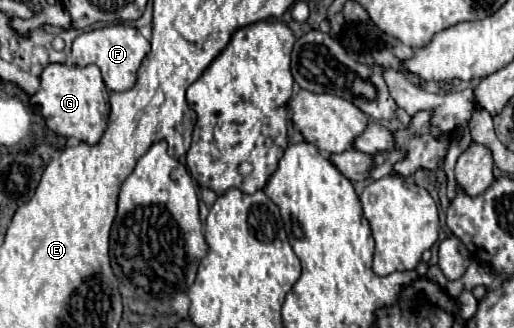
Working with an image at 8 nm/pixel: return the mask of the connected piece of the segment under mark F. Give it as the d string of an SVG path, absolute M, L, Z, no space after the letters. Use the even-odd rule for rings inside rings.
M130 22L124 23L128 25L111 25L111 27L103 27L95 29L95 31L85 31L73 41L73 49L71 49L73 63L75 65L95 63L101 69L103 81L111 91L125 91L125 89L133 87L137 69L139 69L143 57L151 49L149 42L152 37L152 23L139 28L129 27ZM143 27L149 27L149 37L141 31Z

